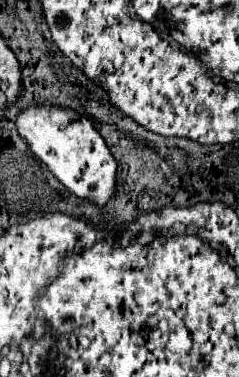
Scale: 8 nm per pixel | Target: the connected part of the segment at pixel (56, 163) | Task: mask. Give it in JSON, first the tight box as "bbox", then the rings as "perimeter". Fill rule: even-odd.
{"bbox":[17,106,117,208],"perimeter":[[[31,106],[17,118],[17,130],[29,142],[33,154],[47,164],[59,182],[81,200],[105,208],[117,190],[117,162],[95,126],[73,110],[55,106]]]}

